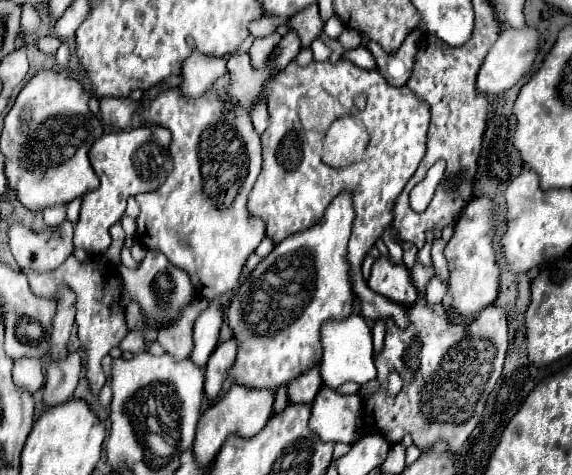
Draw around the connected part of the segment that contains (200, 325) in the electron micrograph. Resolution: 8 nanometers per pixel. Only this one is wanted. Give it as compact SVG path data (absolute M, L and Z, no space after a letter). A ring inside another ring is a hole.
M211 302L195 320L195 332L193 332L195 348L191 352L191 360L195 364L199 366L207 364L207 358L217 346L221 324L223 324L223 306L219 302Z

